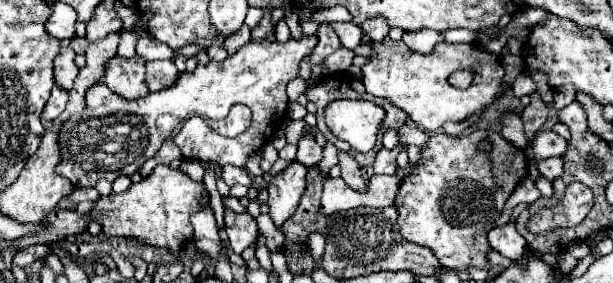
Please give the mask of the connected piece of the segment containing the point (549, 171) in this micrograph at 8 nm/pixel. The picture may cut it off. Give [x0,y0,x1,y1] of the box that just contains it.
[537,157,563,181]

